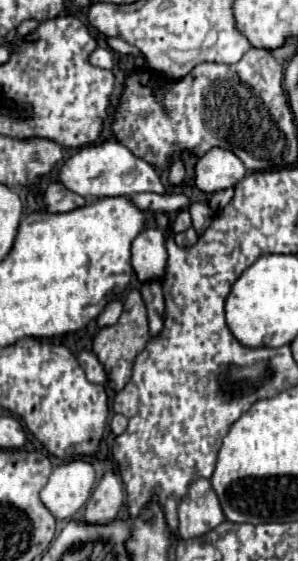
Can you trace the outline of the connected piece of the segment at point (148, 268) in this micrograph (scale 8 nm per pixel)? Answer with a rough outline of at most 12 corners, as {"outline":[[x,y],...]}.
{"outline":[[144,229],[132,245],[132,267],[142,283],[164,281],[166,239]]}

